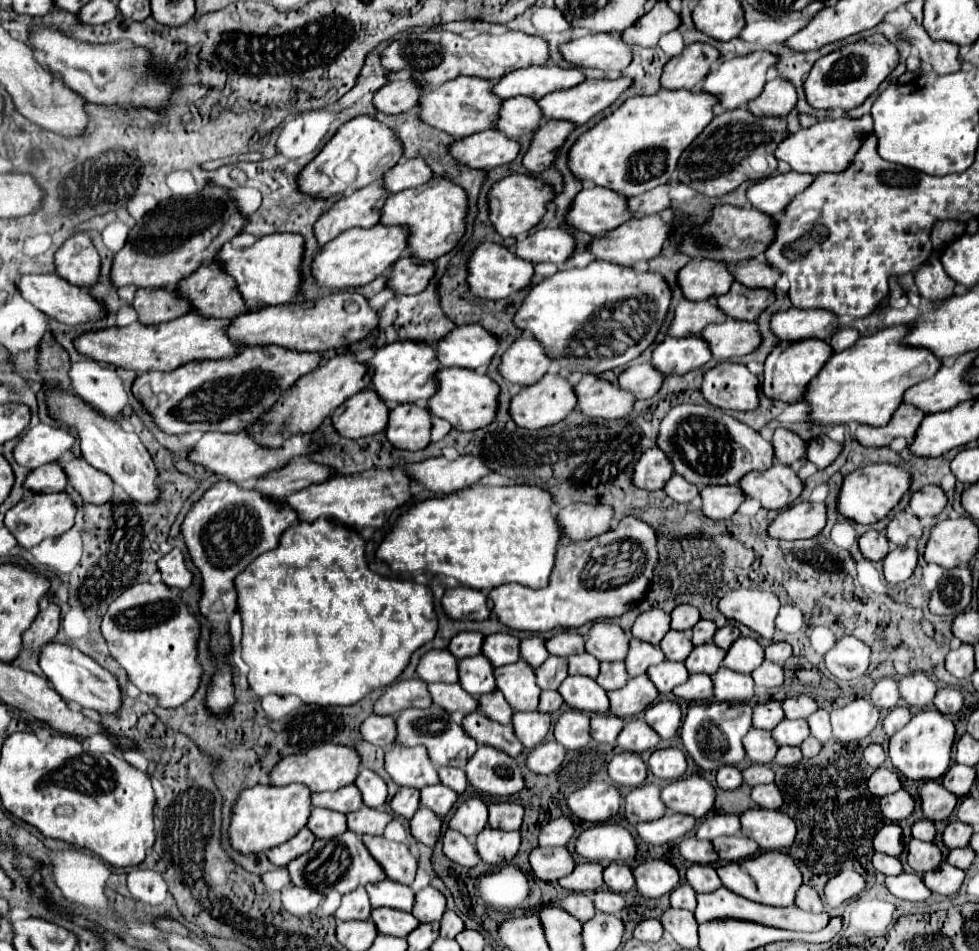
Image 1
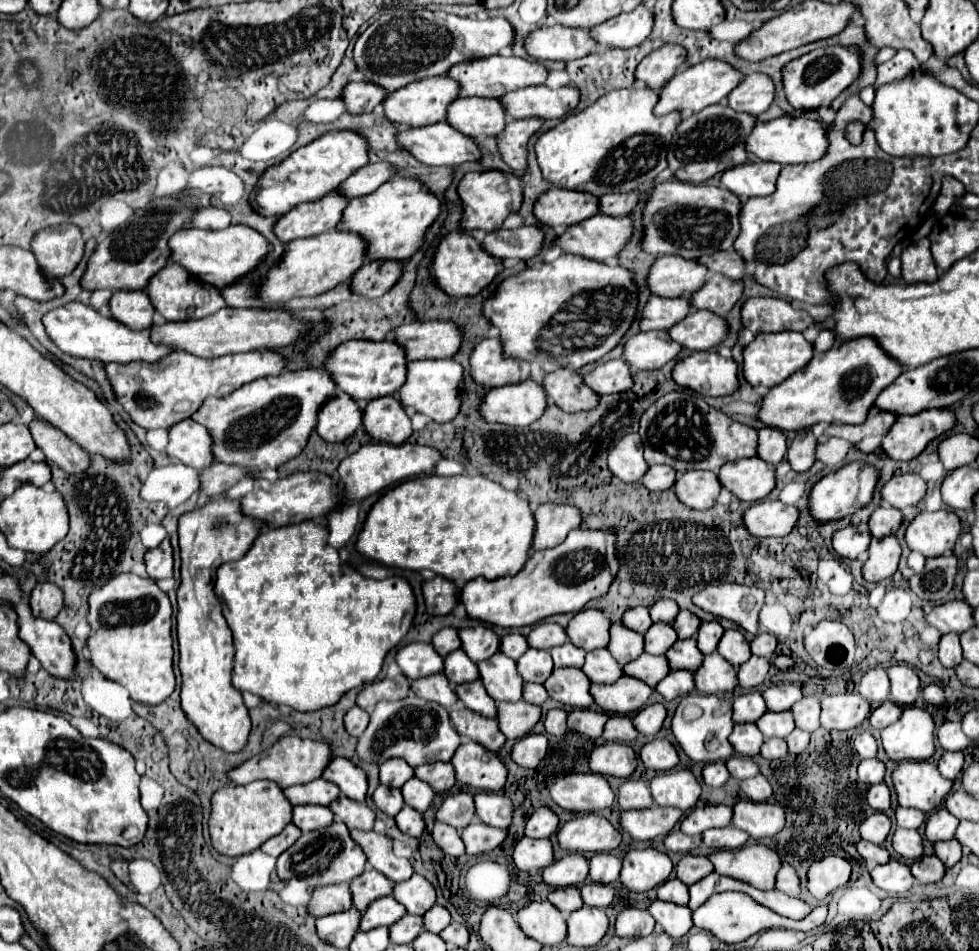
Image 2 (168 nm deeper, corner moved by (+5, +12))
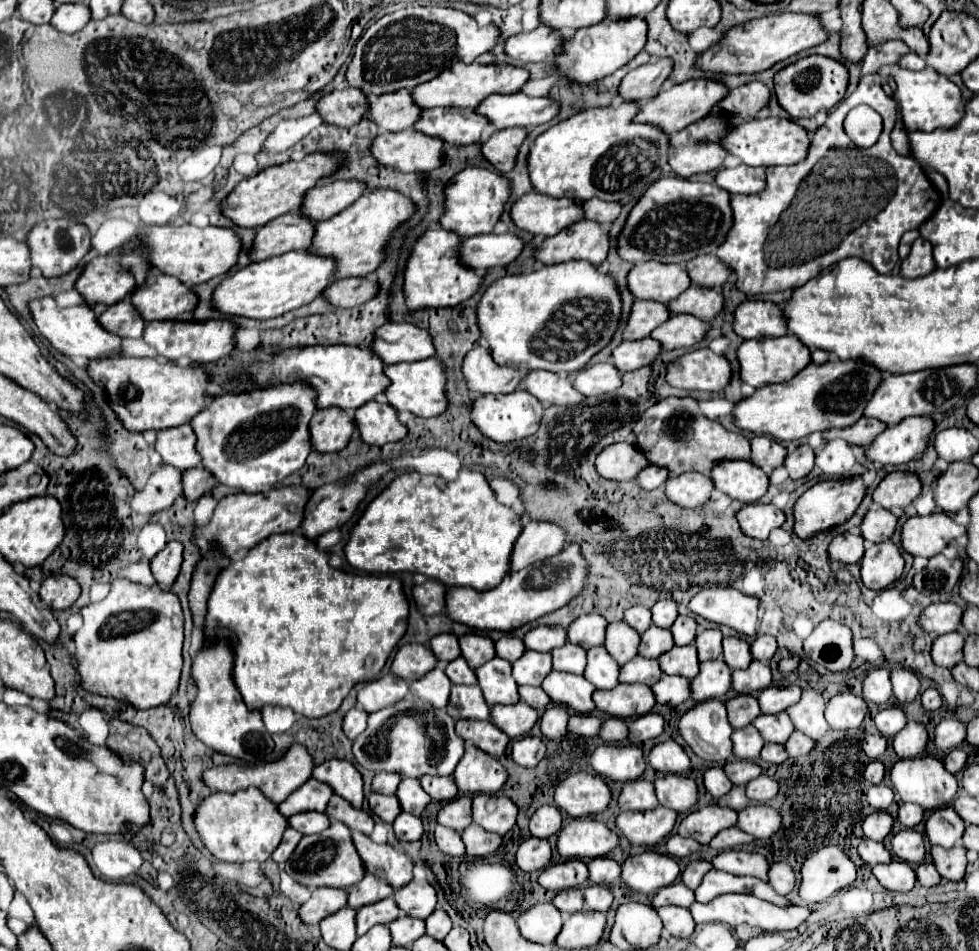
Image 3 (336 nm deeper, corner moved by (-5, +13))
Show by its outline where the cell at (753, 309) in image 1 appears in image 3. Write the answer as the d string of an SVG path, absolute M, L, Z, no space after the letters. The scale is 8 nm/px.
M690 285L682 297L676 297L668 303L672 313L690 313L702 321L712 321L716 313L724 309L724 297L718 289L702 289L698 285Z

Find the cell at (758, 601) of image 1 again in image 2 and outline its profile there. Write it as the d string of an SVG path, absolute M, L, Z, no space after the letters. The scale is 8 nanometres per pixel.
M710 584L700 590L692 602L718 616L728 618L742 626L746 632L758 632L758 614L764 606L766 592L758 586L744 586L744 584Z

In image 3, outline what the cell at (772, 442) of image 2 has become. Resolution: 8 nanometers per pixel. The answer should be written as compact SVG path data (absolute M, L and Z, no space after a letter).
M756 435L750 439L750 447L752 447L752 453L750 453L750 461L760 467L762 471L766 473L772 473L772 469L780 467L784 463L784 457L786 457L786 449L770 439L770 437L762 437L762 435Z

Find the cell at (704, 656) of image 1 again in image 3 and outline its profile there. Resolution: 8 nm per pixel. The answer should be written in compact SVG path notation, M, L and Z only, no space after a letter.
M684 645L684 647L674 647L662 657L658 657L660 669L666 675L680 675L686 679L694 679L700 669L700 661L696 657L694 645Z

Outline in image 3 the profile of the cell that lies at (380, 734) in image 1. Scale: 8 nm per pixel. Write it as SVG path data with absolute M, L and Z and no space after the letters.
M354 707L344 715L342 729L350 741L354 741L366 729L366 719L368 719L368 713L360 707Z

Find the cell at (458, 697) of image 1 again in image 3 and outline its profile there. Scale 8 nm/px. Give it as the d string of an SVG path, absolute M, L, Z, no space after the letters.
M436 665L430 673L426 673L422 679L410 683L410 693L418 699L430 701L436 709L442 709L448 705L450 697L450 679L444 673L444 665Z

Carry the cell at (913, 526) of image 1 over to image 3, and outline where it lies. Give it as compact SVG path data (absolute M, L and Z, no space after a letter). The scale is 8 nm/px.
M870 507L868 513L864 515L862 523L860 523L860 531L862 531L862 537L864 541L870 541L870 543L882 543L886 539L890 539L890 535L894 533L896 529L896 517L882 509L882 507Z

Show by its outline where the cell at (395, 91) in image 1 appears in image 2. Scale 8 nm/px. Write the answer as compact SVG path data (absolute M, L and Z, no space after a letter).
M350 82L344 92L342 98L346 102L348 112L352 114L360 114L360 112L372 112L376 106L380 106L386 98L386 90L372 84L372 82Z

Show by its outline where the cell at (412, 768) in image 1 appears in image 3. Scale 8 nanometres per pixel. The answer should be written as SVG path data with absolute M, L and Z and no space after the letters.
M376 773L374 779L372 779L372 791L374 793L382 793L382 795L394 795L396 793L396 787L400 783L400 775L394 775L394 773Z

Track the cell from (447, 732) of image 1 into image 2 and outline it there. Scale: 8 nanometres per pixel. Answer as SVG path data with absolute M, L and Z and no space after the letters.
M448 728L450 732L436 732L434 738L428 740L400 740L394 746L390 746L382 758L404 758L410 766L420 766L424 762L450 762L458 746L462 744L460 734L456 734L456 728Z

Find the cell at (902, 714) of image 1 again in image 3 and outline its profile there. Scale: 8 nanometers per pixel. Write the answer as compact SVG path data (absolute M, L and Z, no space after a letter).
M892 707L892 709L882 709L878 711L878 715L874 717L876 729L884 735L884 737L894 737L904 725L906 725L906 717L902 713L902 709Z

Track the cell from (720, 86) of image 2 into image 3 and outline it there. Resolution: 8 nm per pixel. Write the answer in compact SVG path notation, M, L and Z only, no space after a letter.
M690 79L686 83L670 87L668 91L658 93L654 99L646 101L640 107L640 111L636 113L634 121L654 125L654 127L662 129L666 135L670 135L670 133L682 131L684 127L692 125L694 121L700 121L702 117L706 117L708 111L712 107L716 107L722 97L726 97L726 93L728 93L728 89L724 85L720 85L720 83L714 83L714 81L708 81L708 79Z

